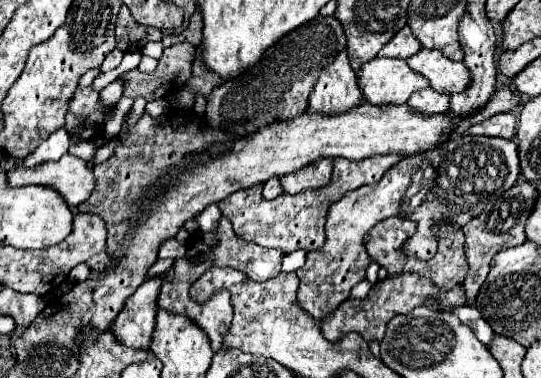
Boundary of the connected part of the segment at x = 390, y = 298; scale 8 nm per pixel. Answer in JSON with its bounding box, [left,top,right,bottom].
[322,274,466,340]

